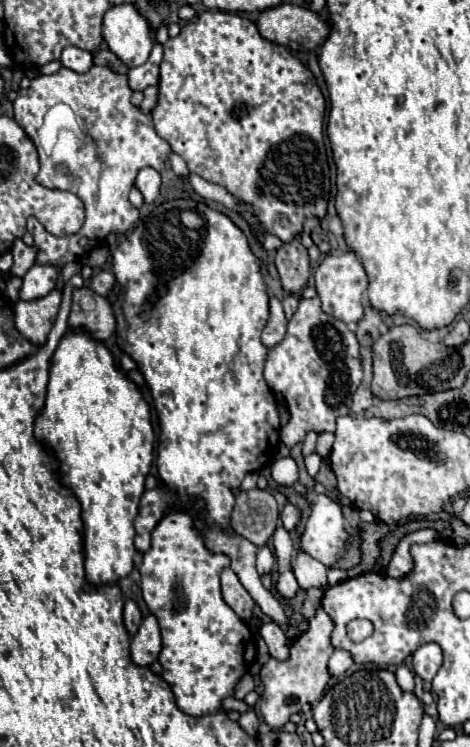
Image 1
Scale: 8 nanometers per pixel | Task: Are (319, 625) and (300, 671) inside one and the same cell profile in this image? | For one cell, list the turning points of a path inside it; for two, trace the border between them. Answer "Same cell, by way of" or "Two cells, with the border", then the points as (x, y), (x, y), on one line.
Same cell, by way of (314, 649)

